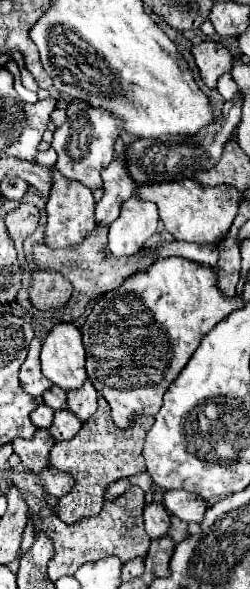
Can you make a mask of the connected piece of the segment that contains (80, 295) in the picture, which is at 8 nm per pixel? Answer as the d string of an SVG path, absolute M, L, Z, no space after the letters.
M96 226L82 242L82 246L78 246L78 250L56 250L56 258L46 258L50 260L48 262L48 270L50 272L60 272L62 276L66 276L74 288L72 292L72 298L68 300L68 304L60 310L52 310L52 312L41 312L32 306L28 297L28 288L30 286L31 276L29 273L22 272L22 288L19 290L16 302L22 306L26 311L30 311L32 315L39 315L44 318L50 318L54 322L74 322L78 316L84 314L86 310L86 304L100 296L100 294L106 294L114 288L118 288L128 276L136 274L136 272L142 272L146 270L152 262L156 262L156 256L152 256L146 248L134 256L124 256L124 258L116 258L108 252L108 242L106 242L106 234L108 234L108 228L106 226Z

